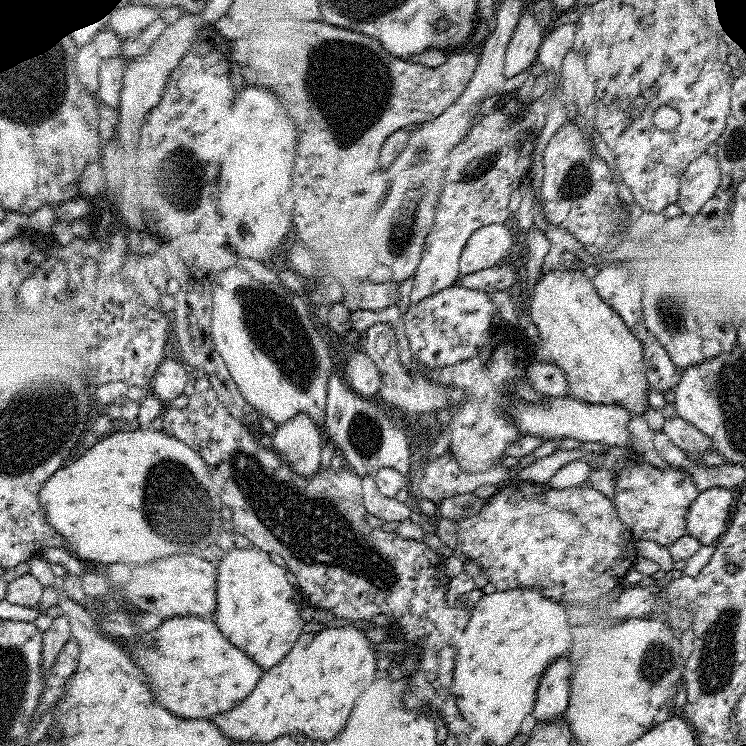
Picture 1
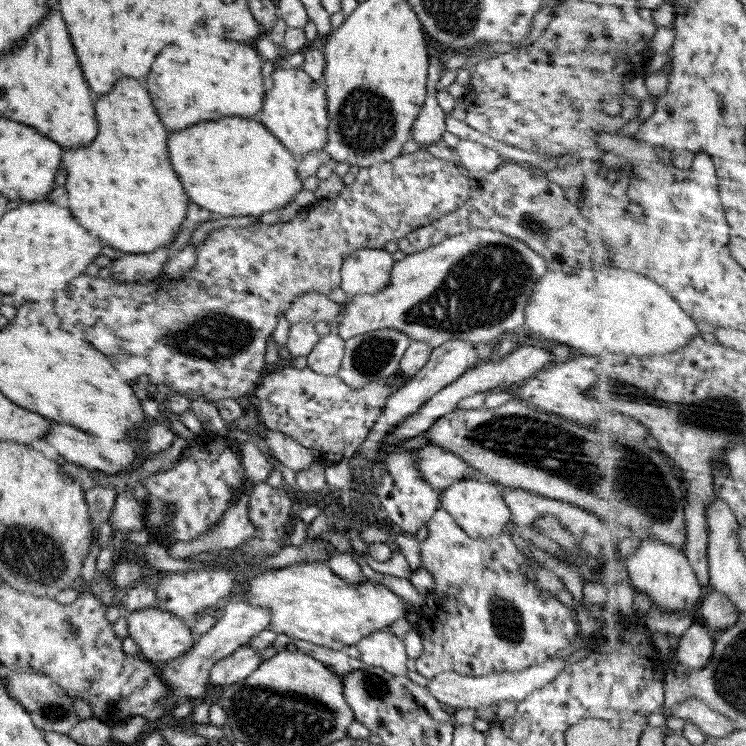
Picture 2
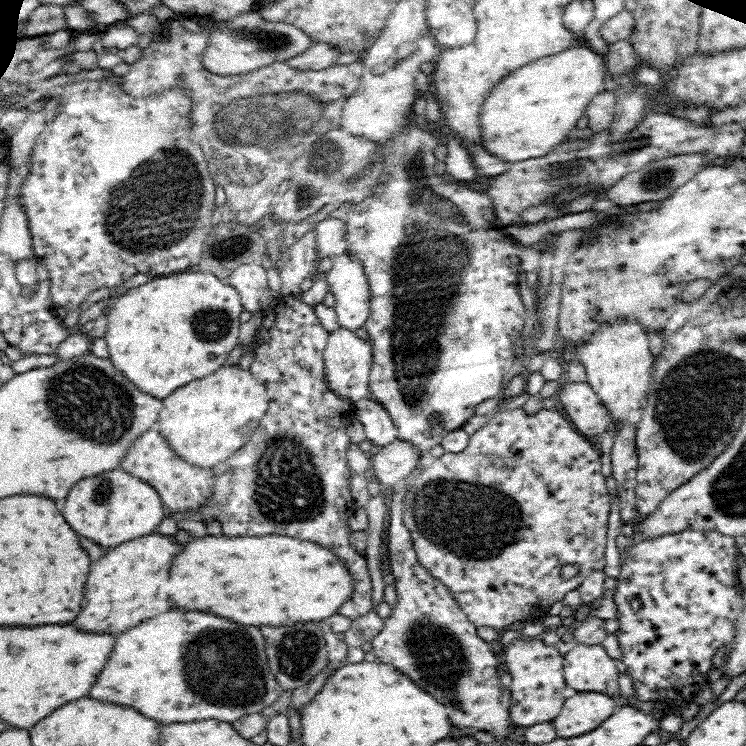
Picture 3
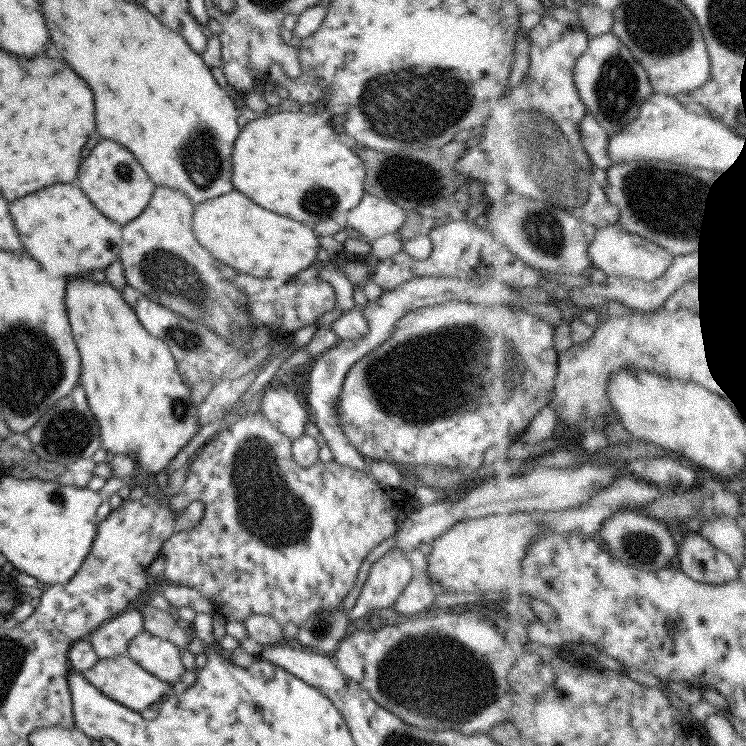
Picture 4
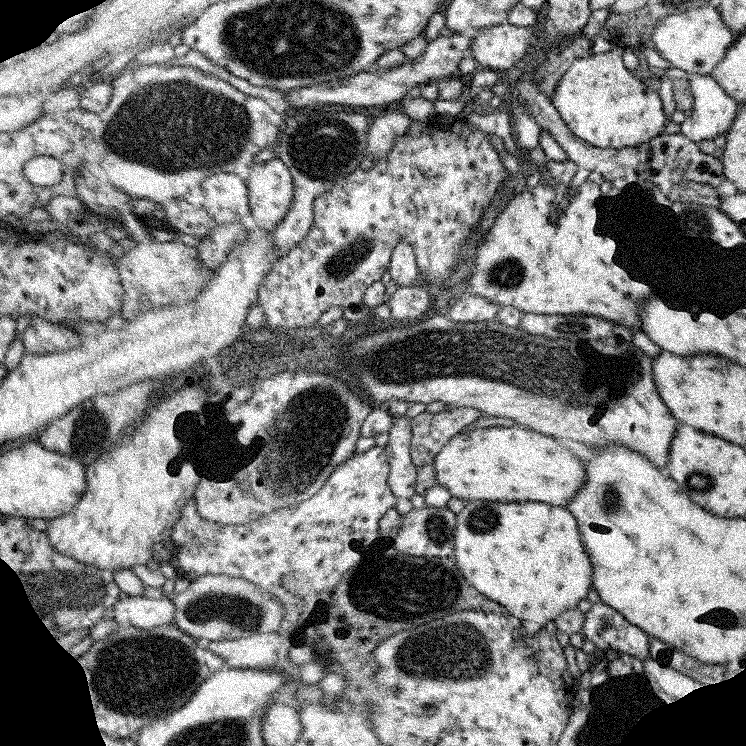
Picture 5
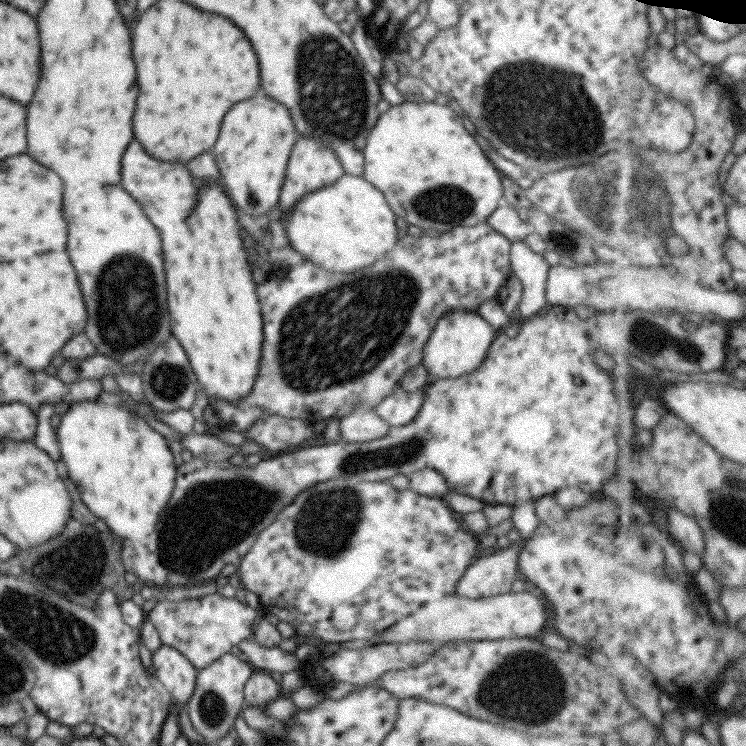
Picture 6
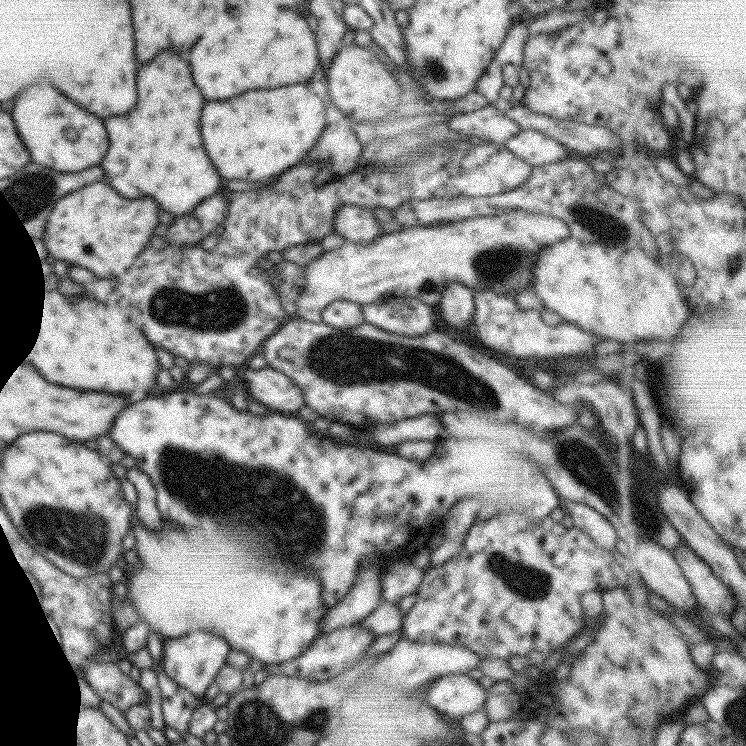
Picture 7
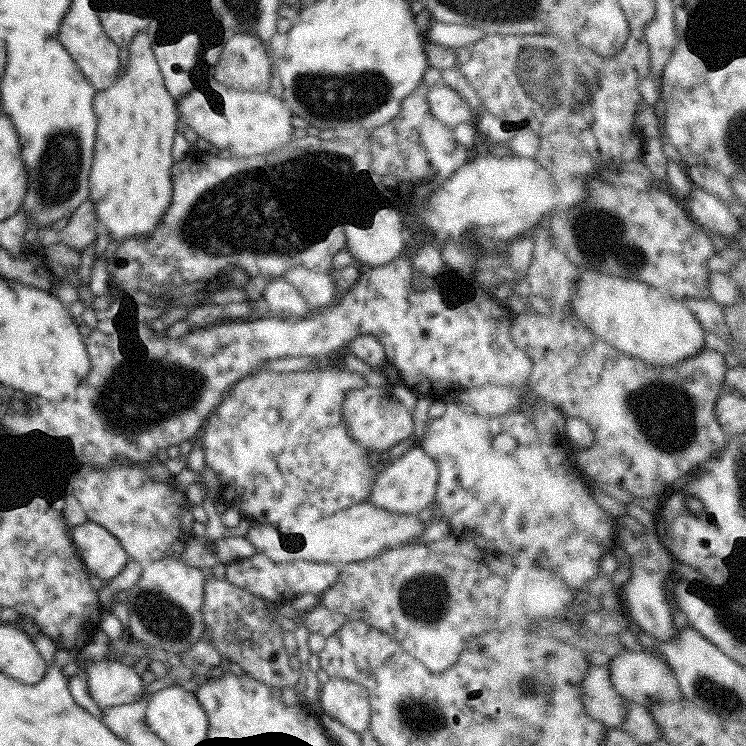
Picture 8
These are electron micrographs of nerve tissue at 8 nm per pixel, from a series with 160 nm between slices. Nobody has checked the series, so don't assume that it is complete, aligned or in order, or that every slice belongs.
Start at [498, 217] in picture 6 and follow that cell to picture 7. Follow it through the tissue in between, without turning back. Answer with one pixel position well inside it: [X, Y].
[533, 148]

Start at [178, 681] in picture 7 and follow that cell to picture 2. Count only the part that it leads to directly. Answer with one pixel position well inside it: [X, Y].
[189, 673]

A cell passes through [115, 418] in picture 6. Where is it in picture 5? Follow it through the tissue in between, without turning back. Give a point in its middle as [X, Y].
[600, 99]

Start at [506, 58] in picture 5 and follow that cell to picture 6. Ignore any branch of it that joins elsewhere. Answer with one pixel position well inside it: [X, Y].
[218, 695]

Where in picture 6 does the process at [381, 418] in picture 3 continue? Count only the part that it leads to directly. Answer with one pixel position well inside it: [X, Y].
[397, 410]

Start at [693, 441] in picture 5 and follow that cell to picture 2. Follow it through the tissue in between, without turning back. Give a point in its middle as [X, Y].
[213, 78]

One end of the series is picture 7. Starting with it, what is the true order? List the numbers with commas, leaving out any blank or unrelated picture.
7, 2, 1, 8, 6, 3, 4, 5

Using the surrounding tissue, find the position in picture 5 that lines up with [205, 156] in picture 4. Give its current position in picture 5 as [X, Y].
[631, 548]

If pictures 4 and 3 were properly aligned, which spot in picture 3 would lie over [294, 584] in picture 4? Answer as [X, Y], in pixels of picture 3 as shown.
[565, 517]

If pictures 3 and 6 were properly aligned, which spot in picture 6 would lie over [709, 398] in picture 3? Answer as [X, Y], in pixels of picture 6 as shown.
[532, 700]

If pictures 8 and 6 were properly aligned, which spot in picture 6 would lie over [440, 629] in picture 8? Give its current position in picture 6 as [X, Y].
[536, 714]

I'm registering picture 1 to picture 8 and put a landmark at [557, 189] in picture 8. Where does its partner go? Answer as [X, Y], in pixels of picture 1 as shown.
[191, 245]

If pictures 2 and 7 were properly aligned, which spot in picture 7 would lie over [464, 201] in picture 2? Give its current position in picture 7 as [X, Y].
[501, 183]

